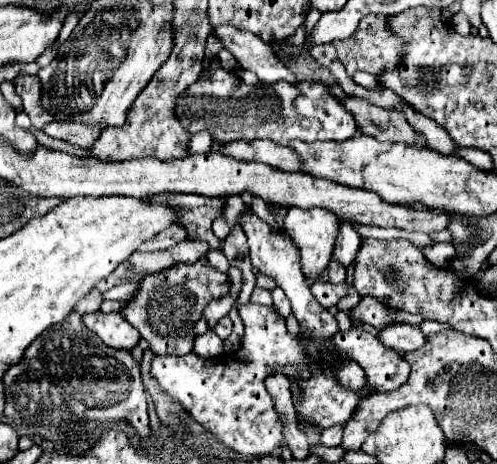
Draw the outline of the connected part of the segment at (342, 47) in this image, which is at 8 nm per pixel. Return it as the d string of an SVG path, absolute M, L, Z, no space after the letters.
M367 15L363 17L363 21L359 23L357 31L349 37L337 43L337 51L339 51L339 59L345 65L347 73L353 75L355 71L367 71L373 75L379 75L383 71L391 71L399 67L401 61L401 47L405 47L405 43L395 37L391 31L387 31L387 21L379 15Z

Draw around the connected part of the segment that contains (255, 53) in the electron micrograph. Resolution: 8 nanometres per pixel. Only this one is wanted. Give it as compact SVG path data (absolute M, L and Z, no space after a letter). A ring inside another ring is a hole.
M219 25L215 27L215 35L223 43L223 47L237 59L239 67L255 73L261 83L297 81L295 75L279 61L273 47L265 41L259 41L259 37L255 37L253 33L231 29L231 25Z

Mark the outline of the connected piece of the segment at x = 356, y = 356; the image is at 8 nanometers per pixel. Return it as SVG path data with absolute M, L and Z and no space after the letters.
M349 329L345 333L337 333L333 337L333 345L335 349L341 353L343 359L353 359L357 361L365 375L367 375L367 385L375 387L375 389L383 389L383 391L393 391L393 389L399 389L403 383L407 383L407 377L409 377L409 363L405 359L401 359L393 349L387 349L381 341L377 341L371 333L363 331L363 329Z

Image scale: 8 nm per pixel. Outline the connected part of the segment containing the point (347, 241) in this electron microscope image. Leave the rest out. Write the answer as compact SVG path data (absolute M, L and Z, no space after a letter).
M341 223L339 225L339 237L335 241L335 249L333 249L333 257L343 265L343 267L349 267L359 251L359 245L361 245L361 237L357 235L357 231L347 225L347 223Z

